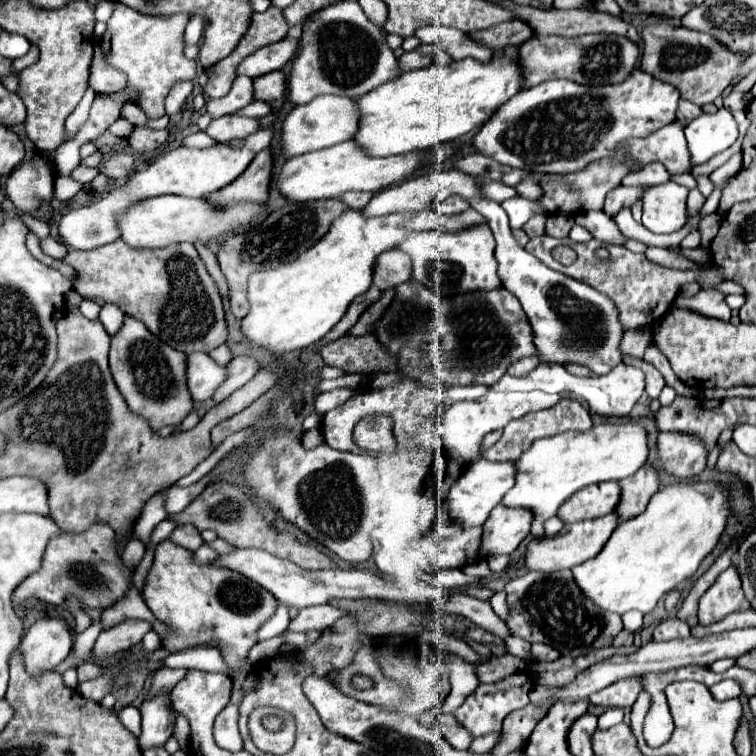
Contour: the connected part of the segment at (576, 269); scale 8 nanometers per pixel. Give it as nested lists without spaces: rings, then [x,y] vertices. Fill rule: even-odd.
[[[540,235],[540,237],[530,239],[524,249],[536,257],[552,257],[550,249],[556,245],[572,247],[578,253],[578,259],[570,267],[564,267],[554,259],[554,269],[564,271],[568,277],[584,281],[586,285],[594,287],[596,291],[608,295],[618,307],[620,323],[622,323],[624,331],[636,331],[636,329],[654,325],[652,311],[658,307],[660,299],[662,299],[662,305],[672,305],[680,287],[684,287],[686,283],[694,283],[698,279],[696,271],[680,271],[680,269],[672,269],[672,267],[662,267],[662,265],[650,261],[644,253],[638,255],[638,253],[632,253],[632,251],[628,251],[624,247],[616,247],[616,245],[606,245],[610,251],[610,257],[600,259],[594,255],[594,251],[598,247],[602,247],[602,243],[596,239],[592,239],[590,243],[574,243],[570,237],[554,239],[550,235]]]

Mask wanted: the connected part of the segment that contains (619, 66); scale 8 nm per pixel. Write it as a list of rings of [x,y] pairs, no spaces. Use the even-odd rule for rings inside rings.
[[[596,33],[580,37],[556,37],[536,35],[518,47],[524,87],[534,87],[548,79],[570,79],[580,85],[616,85],[632,73],[640,61],[640,49],[636,43],[620,35]]]

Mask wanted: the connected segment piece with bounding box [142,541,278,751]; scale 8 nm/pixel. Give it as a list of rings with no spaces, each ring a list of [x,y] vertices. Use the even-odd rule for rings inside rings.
[[[162,541],[156,547],[154,563],[148,571],[142,595],[154,617],[170,627],[170,633],[164,639],[166,651],[176,653],[188,647],[208,645],[210,641],[224,645],[220,653],[224,663],[232,671],[230,677],[234,685],[232,685],[230,703],[216,717],[214,739],[220,747],[228,751],[240,751],[242,737],[238,733],[238,709],[240,709],[240,701],[256,681],[252,673],[254,665],[246,663],[246,653],[256,643],[258,627],[276,611],[278,605],[276,599],[266,589],[248,581],[240,573],[216,567],[214,563],[196,565],[188,549],[178,547],[170,541]]]

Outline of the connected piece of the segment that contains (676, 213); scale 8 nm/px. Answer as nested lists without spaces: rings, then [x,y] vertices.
[[[668,181],[650,185],[642,193],[642,225],[652,233],[674,233],[686,223],[688,189]]]

